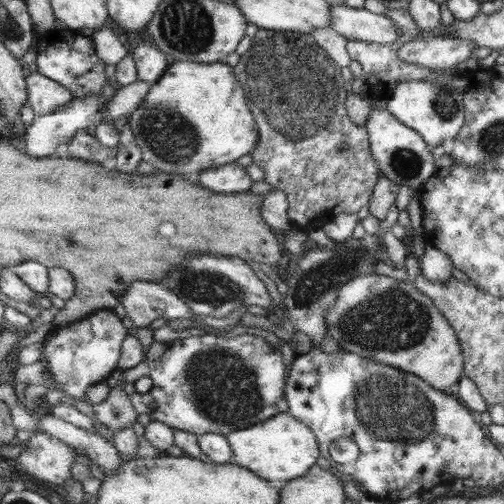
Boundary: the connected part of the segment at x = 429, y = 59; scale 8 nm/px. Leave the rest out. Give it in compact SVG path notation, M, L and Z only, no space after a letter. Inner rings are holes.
M423 37L403 43L396 58L407 65L431 71L453 70L457 64L470 58L475 46L469 42L455 41L452 37Z

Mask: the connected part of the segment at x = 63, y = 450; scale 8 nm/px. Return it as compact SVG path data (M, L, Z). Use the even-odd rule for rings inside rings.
M44 432L32 433L30 439L25 443L26 445L20 447L21 453L18 459L26 473L33 475L39 481L52 483L56 486L62 486L67 480L73 479L71 468L73 469L73 464L77 462L75 455L78 451L75 447Z

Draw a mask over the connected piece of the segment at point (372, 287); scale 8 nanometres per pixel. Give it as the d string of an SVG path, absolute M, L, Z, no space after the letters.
M380 273L347 280L339 284L337 300L329 306L325 321L327 332L323 337L335 340L339 350L409 372L433 389L452 391L462 376L462 352L454 330L431 300L410 281Z

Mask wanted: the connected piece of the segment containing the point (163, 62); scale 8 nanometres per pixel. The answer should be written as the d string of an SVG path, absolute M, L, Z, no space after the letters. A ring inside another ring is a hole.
M142 42L133 48L133 54L139 75L139 81L154 85L171 66L170 57L152 42Z

